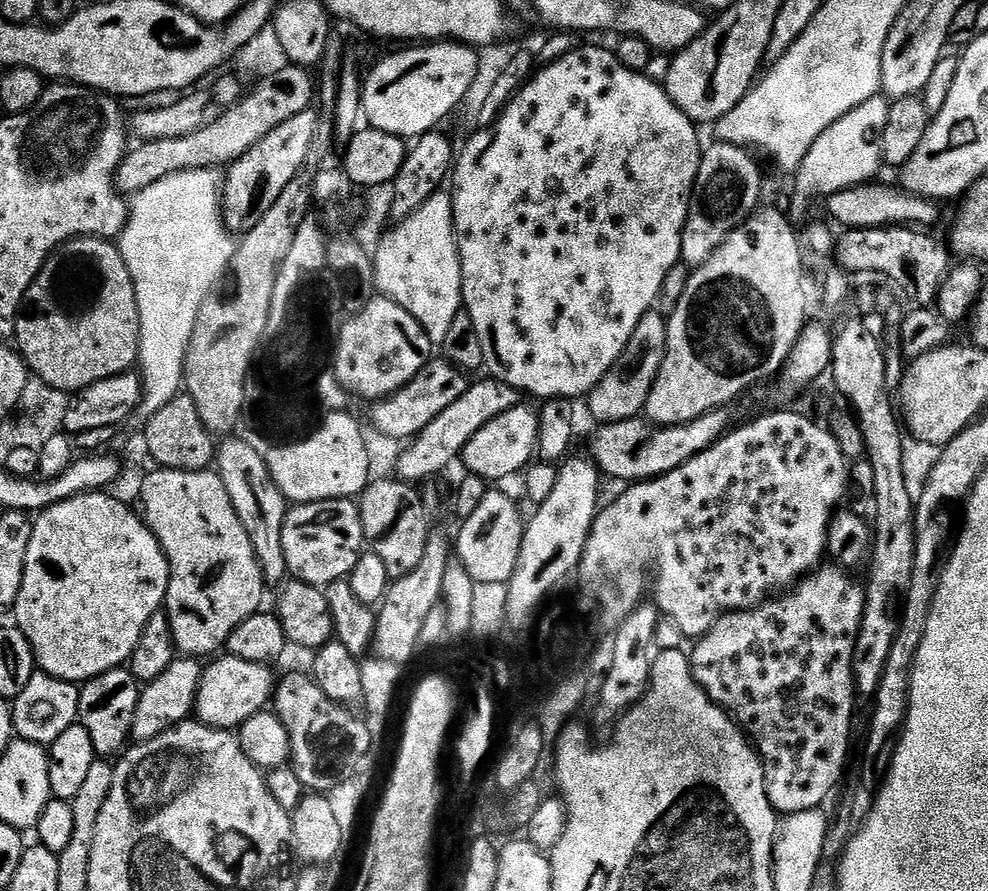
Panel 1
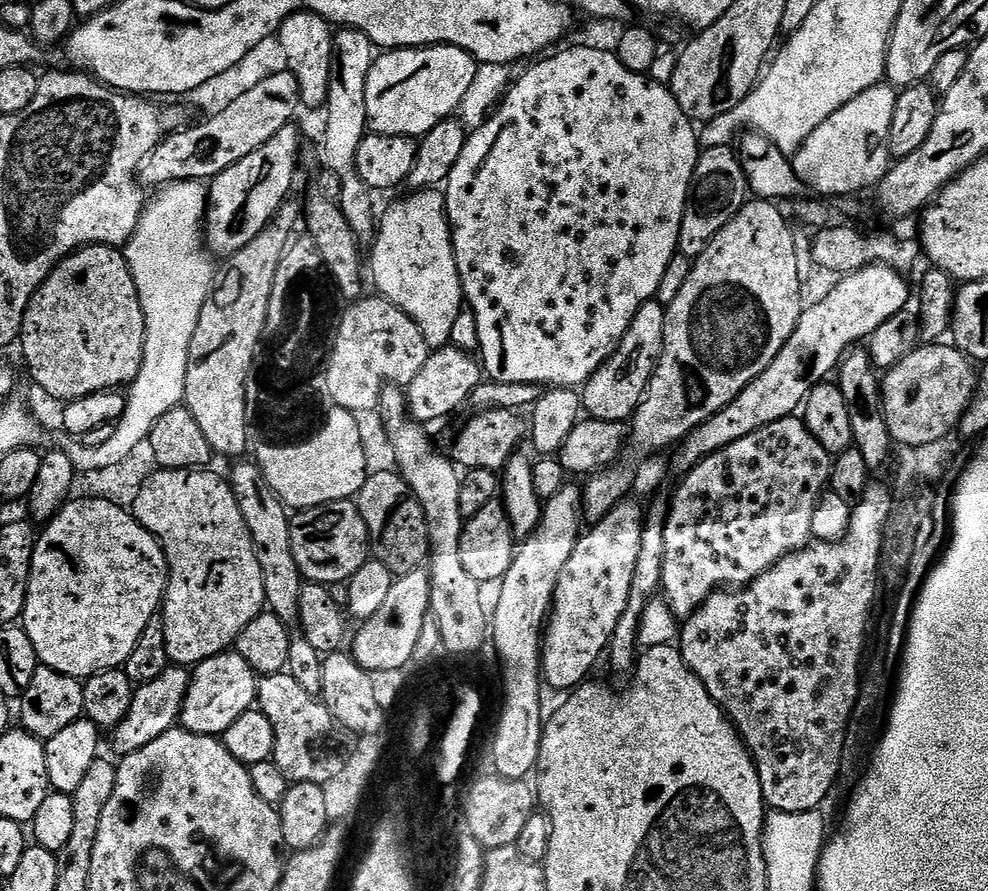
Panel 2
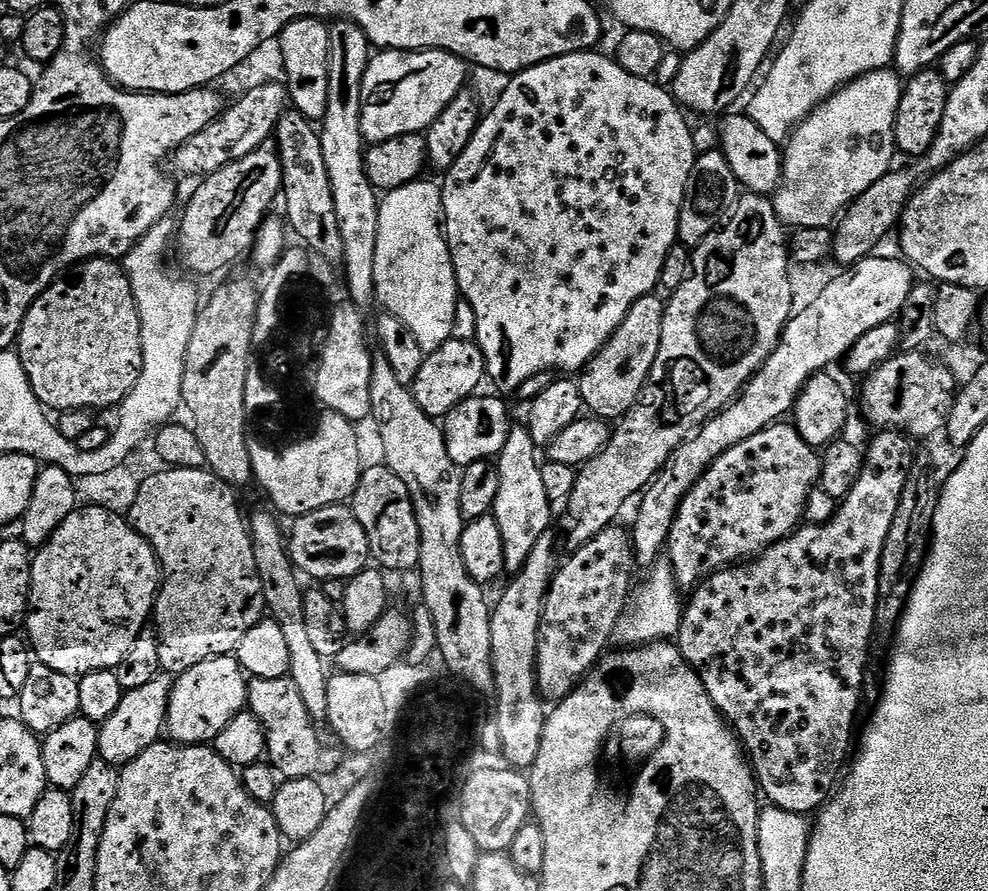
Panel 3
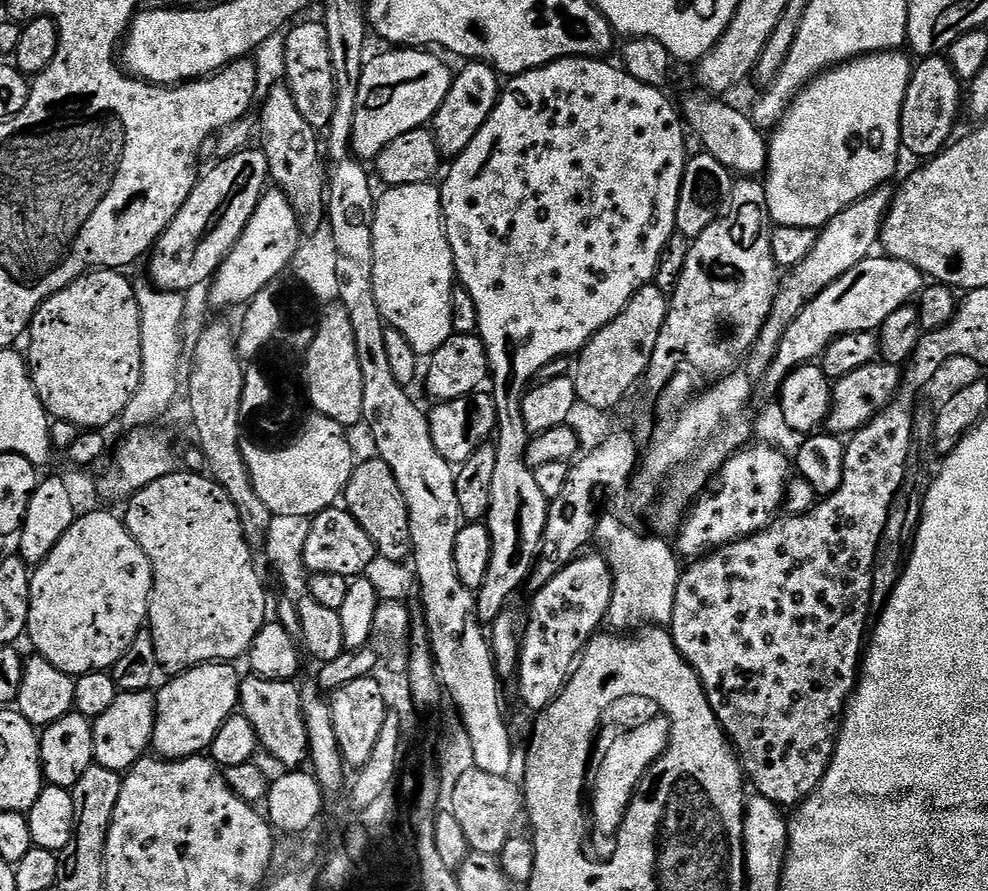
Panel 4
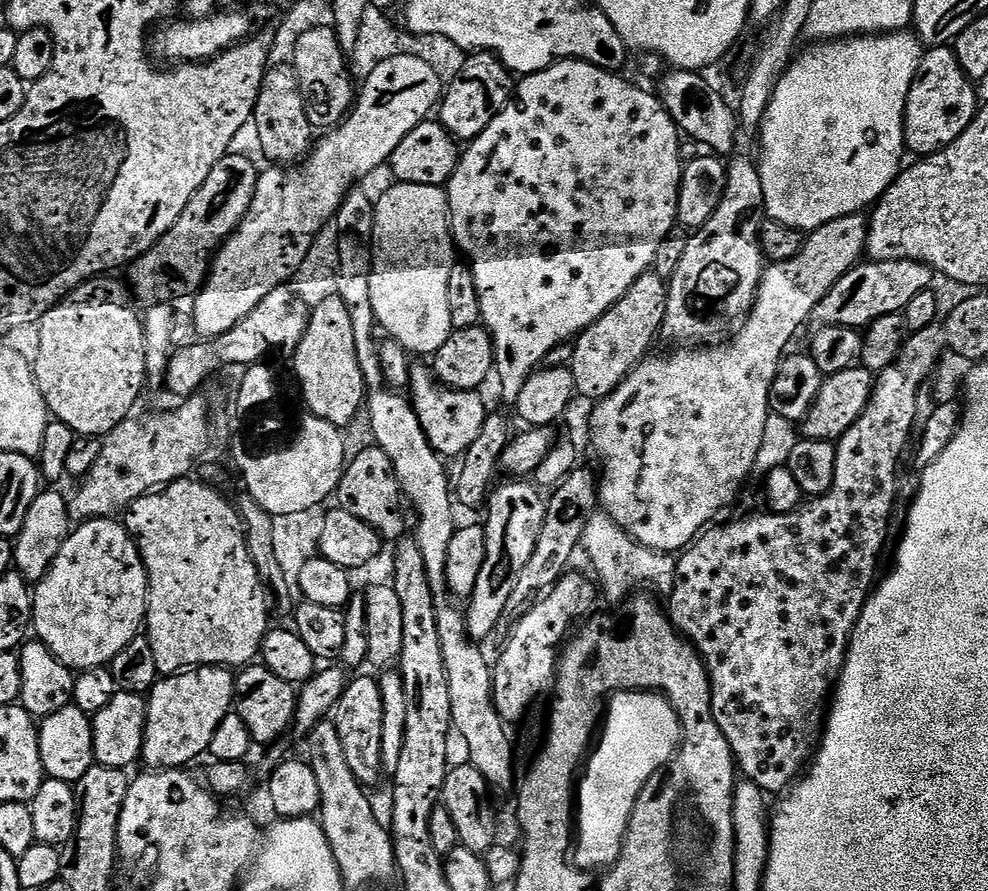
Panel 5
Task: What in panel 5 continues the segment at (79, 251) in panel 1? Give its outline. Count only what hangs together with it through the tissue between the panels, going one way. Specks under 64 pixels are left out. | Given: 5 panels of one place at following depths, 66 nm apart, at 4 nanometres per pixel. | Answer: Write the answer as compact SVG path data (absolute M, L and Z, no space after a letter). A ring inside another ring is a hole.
M93 278L79 284L38 321L40 349L36 352L36 360L34 356L36 385L49 413L70 426L70 430L80 438L103 438L123 420L129 419L133 415L132 407L140 400L140 391L145 391L148 382L141 313L132 309L134 300L129 289L108 279L112 278Z

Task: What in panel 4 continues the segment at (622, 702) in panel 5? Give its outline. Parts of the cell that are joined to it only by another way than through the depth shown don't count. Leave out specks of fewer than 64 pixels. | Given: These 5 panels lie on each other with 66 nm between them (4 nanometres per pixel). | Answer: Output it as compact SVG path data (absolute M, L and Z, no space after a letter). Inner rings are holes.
M662 716L646 722L628 734L618 737L607 750L598 774L594 776L592 787L594 794L590 796L590 814L594 816L597 830L604 836L613 837L620 829L629 802L635 796L636 788L644 773L668 747L671 728L667 719Z

